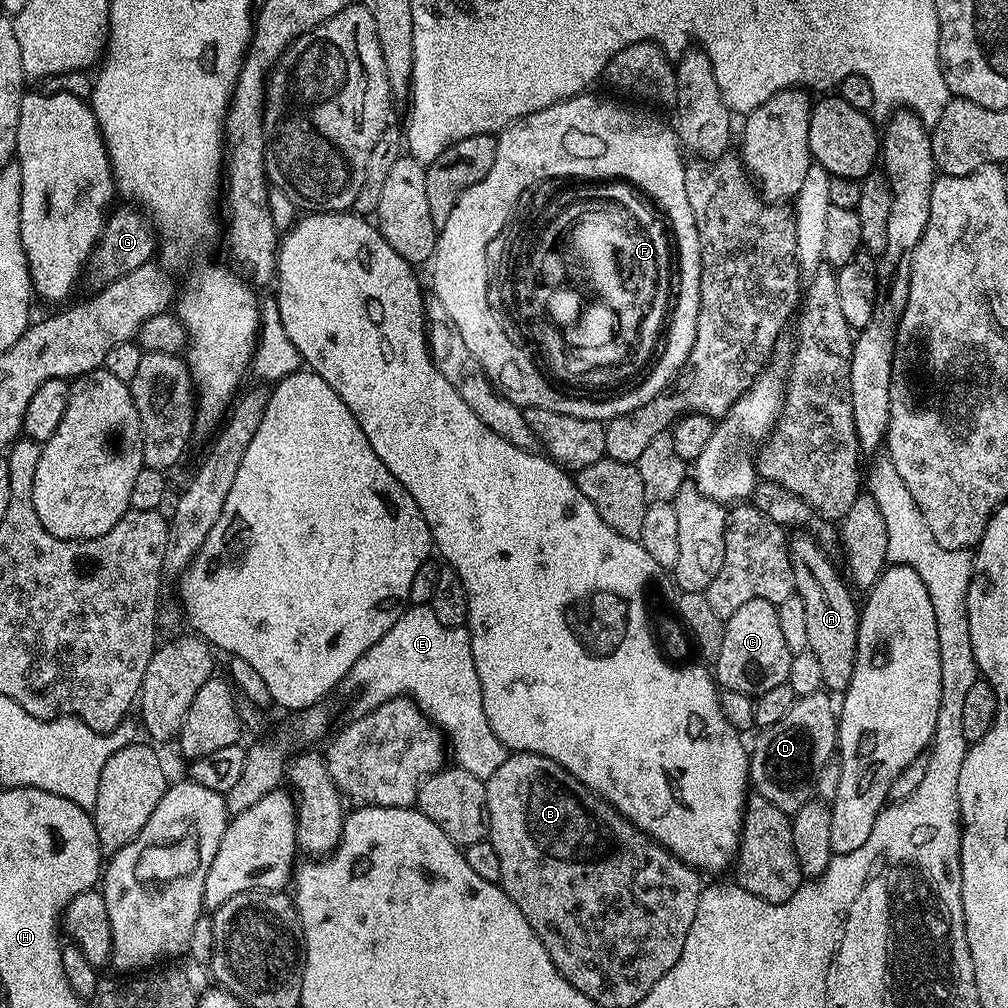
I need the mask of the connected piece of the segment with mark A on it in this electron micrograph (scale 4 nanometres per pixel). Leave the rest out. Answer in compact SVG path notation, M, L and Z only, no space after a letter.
M793 535L788 541L788 552L792 556L795 595L800 596L802 606L806 606L808 651L814 654L814 658L818 658L824 688L832 694L843 694L850 686L860 625L858 604L852 601L853 589L846 583L841 569L832 565L831 558L824 553L823 546L814 537Z

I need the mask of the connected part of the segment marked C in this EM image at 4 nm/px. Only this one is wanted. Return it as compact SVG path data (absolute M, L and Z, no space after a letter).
M762 598L745 602L732 616L727 617L722 638L722 650L714 662L714 679L721 689L738 690L753 698L773 686L788 683L793 653L786 646L782 625L778 622L777 605Z

